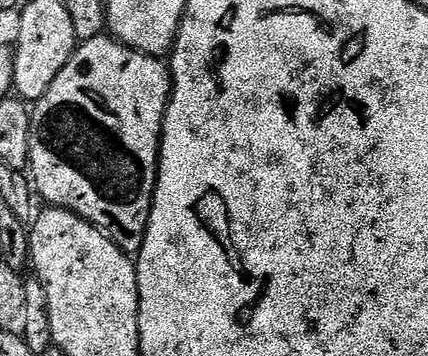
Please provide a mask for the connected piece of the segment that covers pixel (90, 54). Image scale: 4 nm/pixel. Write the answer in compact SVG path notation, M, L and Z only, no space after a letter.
M108 34L90 38L84 43L77 43L76 53L62 66L62 74L50 82L50 90L42 94L40 100L35 101L30 115L30 140L28 142L28 162L30 180L34 185L34 192L45 201L45 205L53 208L65 208L78 214L86 222L90 222L98 230L102 230L119 246L126 255L133 258L139 256L140 248L144 245L144 235L148 229L148 219L152 209L152 199L156 193L156 172L160 168L160 136L164 133L164 115L168 109L168 99L172 96L172 73L169 65L159 56L148 56L133 48L127 48L119 40Z

